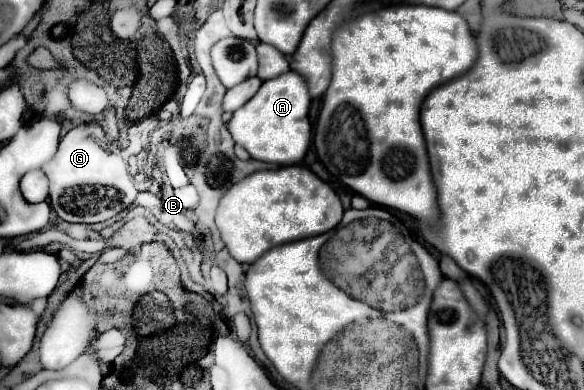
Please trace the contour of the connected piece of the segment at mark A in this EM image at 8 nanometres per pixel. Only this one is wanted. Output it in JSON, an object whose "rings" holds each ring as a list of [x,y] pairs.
{"rings":[[[288,71],[264,81],[256,95],[232,115],[226,127],[236,145],[244,147],[252,159],[278,165],[294,165],[302,161],[310,145],[308,107],[310,95],[306,81],[300,79],[300,75],[296,75],[294,71]]]}

